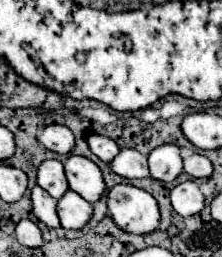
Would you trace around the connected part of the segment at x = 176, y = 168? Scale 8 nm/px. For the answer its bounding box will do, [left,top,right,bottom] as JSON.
[148,145,182,181]

